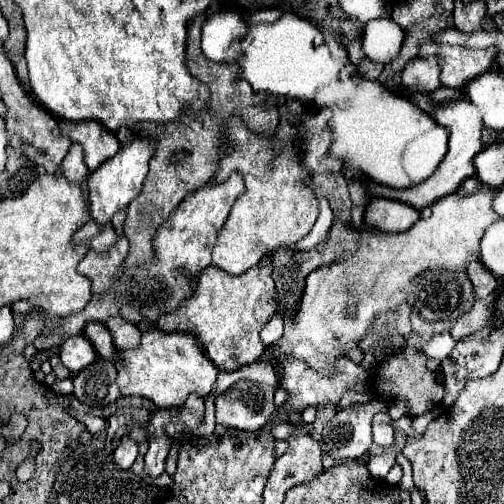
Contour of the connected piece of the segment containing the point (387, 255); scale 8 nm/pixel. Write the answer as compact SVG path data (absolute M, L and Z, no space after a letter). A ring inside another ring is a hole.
M469 177L469 181L463 183L463 189L467 191L465 197L459 197L457 193L451 193L449 197L441 197L441 201L435 201L431 205L433 215L429 219L419 219L411 229L403 233L385 233L385 231L363 231L359 237L359 247L355 253L341 257L341 261L335 261L333 265L319 267L313 273L309 273L303 299L299 305L299 313L291 319L285 317L285 333L277 341L277 347L291 357L303 357L313 369L331 371L337 357L343 355L345 345L357 343L365 337L367 329L371 329L373 319L389 309L395 309L399 303L405 301L405 287L409 281L427 271L427 269L449 269L449 271L465 271L467 261L471 257L479 257L479 241L489 225L493 225L499 215L491 207L491 199L495 195L495 189L481 185L475 177ZM349 311L355 311L355 317L349 317Z

